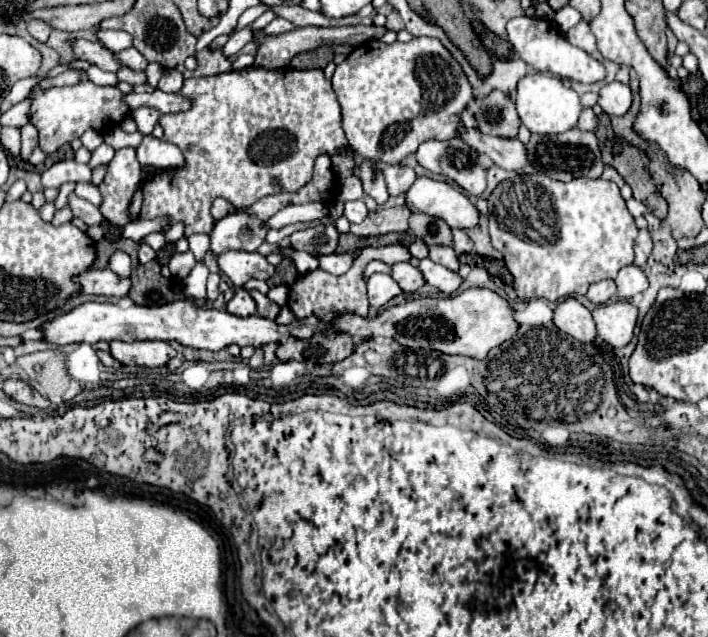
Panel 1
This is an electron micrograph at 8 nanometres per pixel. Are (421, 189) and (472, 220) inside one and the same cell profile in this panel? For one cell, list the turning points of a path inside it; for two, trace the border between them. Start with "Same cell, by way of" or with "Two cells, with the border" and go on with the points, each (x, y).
Same cell, by way of (444, 205)

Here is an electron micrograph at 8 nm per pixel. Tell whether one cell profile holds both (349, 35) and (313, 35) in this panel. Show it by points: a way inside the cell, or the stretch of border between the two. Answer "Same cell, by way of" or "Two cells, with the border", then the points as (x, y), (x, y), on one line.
Same cell, by way of (331, 35)

